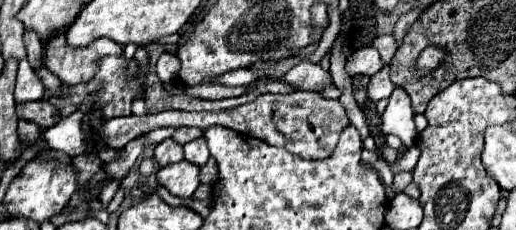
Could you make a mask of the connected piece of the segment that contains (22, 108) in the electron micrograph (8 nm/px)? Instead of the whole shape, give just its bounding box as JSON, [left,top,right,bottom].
[16,99,62,129]

